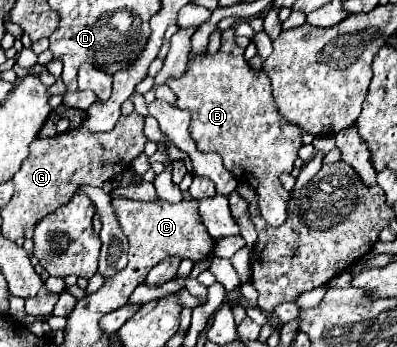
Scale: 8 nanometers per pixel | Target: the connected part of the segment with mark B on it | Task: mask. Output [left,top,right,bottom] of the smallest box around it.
[166,29,302,227]

